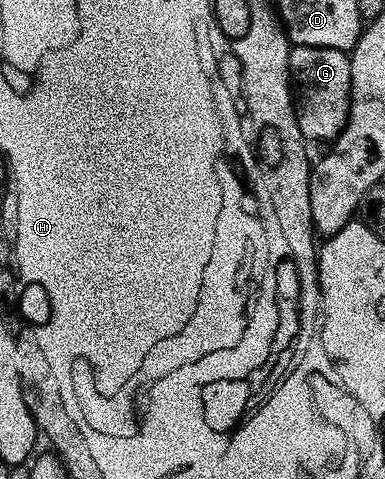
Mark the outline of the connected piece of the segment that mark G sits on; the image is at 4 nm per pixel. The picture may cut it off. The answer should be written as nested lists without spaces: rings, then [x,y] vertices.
[[[292,46],[291,74],[301,81],[299,128],[309,141],[333,141],[346,127],[351,113],[352,73],[350,56],[341,50],[323,46]]]

